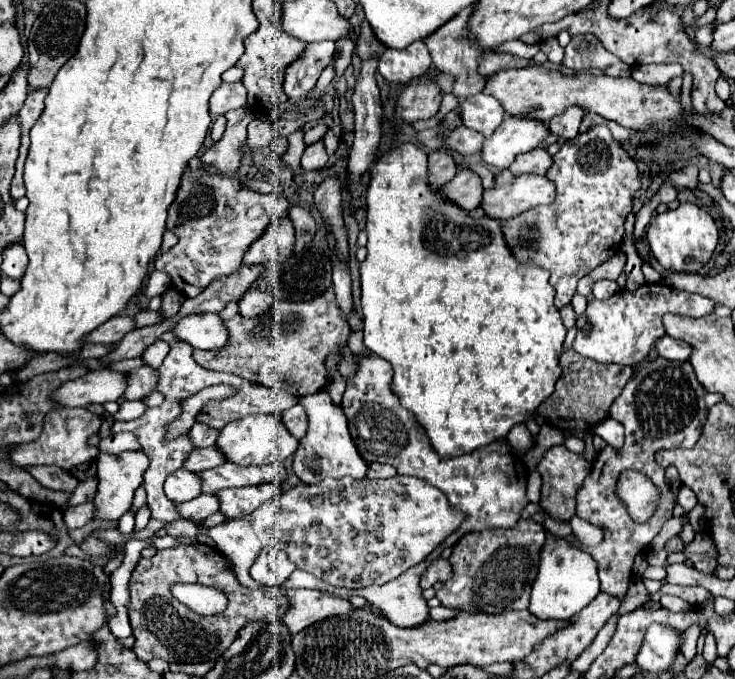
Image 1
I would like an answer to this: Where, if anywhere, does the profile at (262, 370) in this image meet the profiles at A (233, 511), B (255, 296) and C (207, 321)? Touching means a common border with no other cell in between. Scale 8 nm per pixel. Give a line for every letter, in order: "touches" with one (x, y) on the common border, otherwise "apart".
A: apart
B: touches (257, 316)
C: touches (219, 348)

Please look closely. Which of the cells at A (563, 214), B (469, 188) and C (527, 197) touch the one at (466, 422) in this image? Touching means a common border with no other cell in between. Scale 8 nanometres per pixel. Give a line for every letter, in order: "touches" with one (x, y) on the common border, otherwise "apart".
A: touches (531, 264)
B: touches (454, 201)
C: touches (494, 218)

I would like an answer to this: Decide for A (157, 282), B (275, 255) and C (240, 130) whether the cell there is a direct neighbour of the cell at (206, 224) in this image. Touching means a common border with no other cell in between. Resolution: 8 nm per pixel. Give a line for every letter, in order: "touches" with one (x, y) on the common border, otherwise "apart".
A: touches (164, 272)
B: touches (260, 237)
C: touches (217, 172)

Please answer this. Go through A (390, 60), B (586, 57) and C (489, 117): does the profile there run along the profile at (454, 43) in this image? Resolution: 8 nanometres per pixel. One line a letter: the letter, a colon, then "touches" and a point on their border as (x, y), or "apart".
A: touches (428, 52)
B: apart
C: touches (471, 95)

